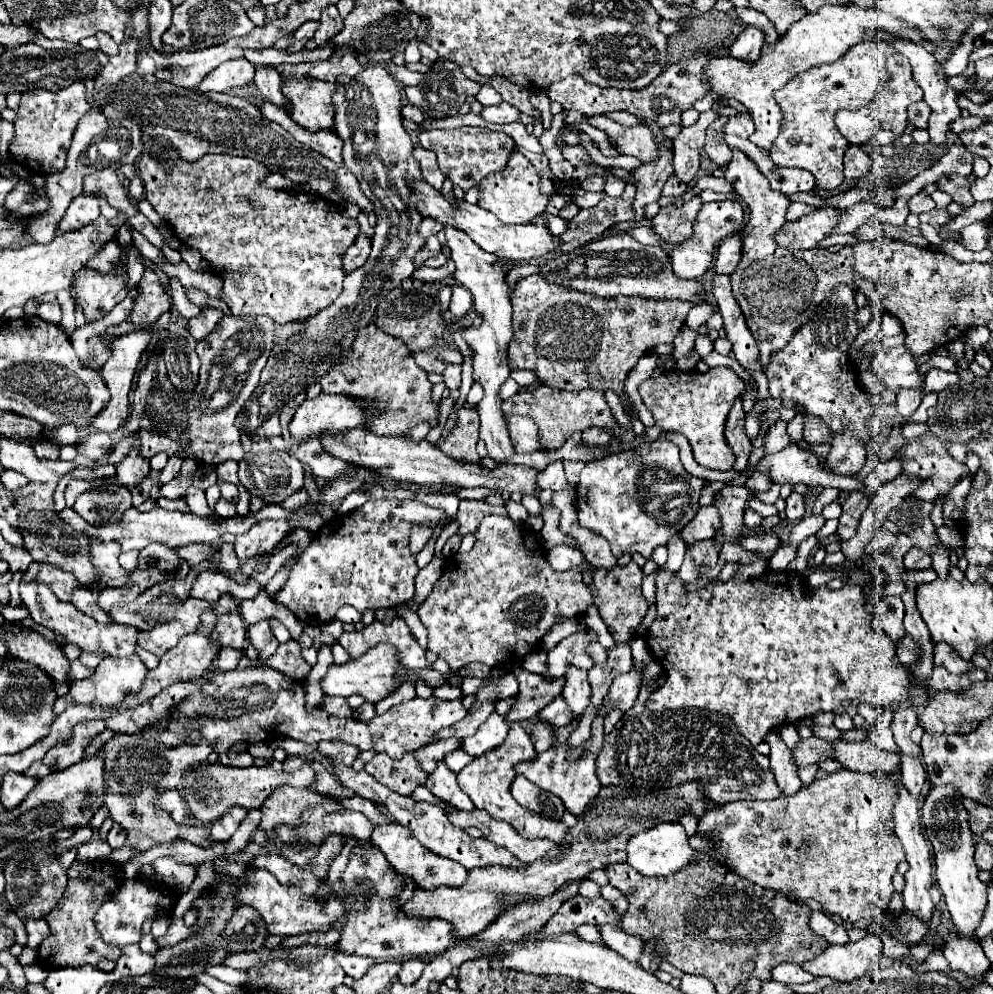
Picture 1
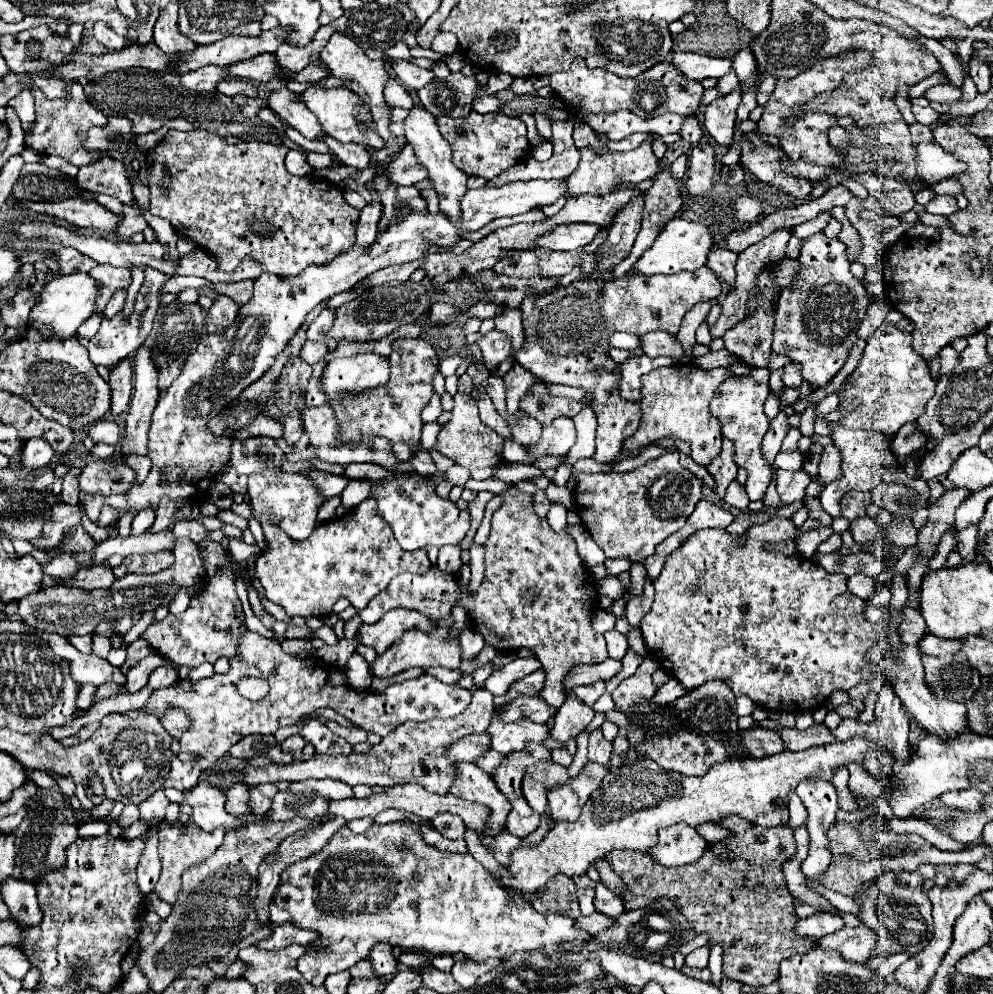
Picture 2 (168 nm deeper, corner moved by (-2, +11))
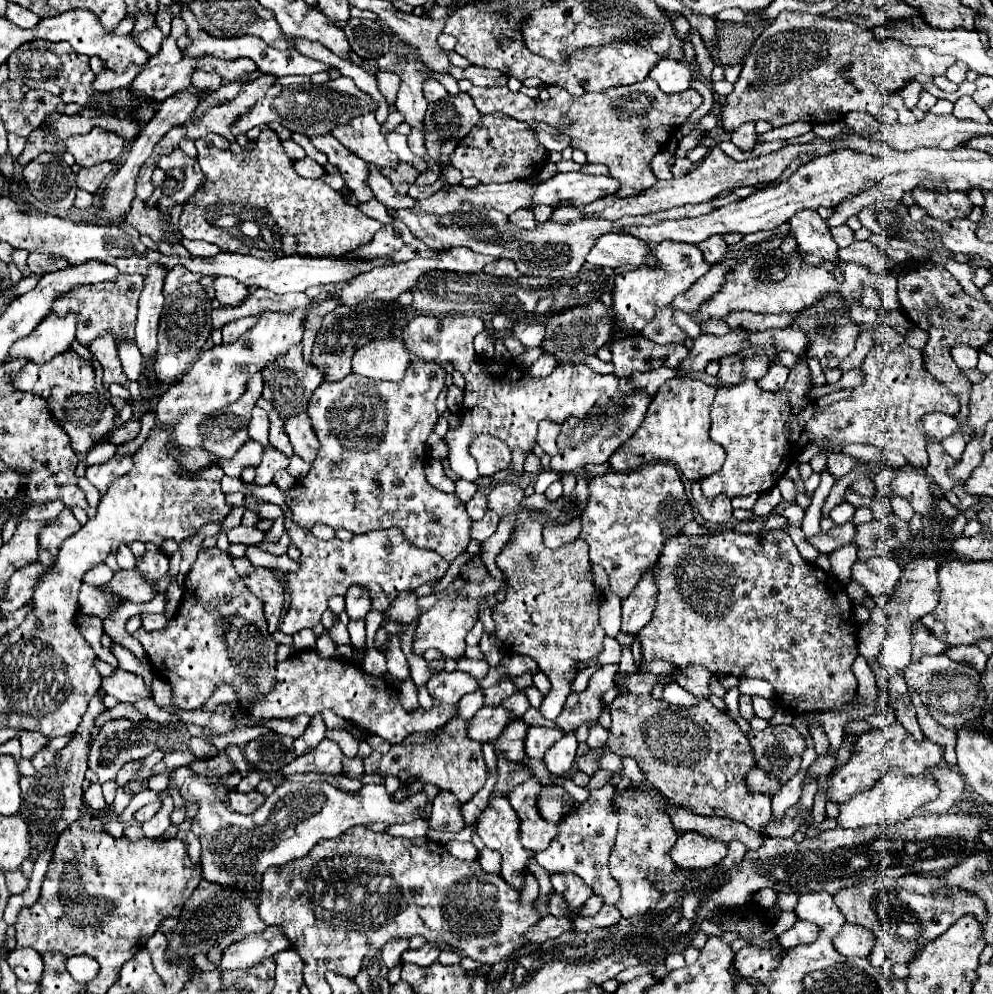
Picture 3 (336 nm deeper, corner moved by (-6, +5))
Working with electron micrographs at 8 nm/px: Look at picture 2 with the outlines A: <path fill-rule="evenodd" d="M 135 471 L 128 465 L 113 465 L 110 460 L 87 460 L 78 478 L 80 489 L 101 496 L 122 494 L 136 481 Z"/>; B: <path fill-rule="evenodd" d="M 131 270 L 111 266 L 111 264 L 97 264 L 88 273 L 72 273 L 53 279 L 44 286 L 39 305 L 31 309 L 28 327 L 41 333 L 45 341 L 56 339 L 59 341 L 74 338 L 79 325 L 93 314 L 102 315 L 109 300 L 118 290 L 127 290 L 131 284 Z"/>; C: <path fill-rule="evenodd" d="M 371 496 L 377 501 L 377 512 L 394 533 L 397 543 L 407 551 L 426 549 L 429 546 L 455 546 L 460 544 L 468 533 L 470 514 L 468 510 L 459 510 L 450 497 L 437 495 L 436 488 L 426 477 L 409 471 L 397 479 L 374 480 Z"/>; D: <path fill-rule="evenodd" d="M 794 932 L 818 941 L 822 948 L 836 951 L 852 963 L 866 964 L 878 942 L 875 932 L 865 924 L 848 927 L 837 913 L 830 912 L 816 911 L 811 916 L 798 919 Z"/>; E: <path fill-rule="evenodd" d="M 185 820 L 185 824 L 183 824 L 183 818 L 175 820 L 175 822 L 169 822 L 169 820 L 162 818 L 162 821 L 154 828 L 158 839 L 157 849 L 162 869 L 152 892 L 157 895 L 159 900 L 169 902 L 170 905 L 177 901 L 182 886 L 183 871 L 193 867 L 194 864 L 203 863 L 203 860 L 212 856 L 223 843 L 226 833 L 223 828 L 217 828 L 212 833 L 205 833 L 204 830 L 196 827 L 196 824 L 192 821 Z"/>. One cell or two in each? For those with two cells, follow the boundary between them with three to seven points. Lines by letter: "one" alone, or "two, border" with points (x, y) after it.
A: one
B: two, border (88, 273), (97, 284), (97, 297), (94, 300), (93, 308), (94, 313)
C: one
D: two, border (845, 926), (827, 933), (818, 941)
E: one

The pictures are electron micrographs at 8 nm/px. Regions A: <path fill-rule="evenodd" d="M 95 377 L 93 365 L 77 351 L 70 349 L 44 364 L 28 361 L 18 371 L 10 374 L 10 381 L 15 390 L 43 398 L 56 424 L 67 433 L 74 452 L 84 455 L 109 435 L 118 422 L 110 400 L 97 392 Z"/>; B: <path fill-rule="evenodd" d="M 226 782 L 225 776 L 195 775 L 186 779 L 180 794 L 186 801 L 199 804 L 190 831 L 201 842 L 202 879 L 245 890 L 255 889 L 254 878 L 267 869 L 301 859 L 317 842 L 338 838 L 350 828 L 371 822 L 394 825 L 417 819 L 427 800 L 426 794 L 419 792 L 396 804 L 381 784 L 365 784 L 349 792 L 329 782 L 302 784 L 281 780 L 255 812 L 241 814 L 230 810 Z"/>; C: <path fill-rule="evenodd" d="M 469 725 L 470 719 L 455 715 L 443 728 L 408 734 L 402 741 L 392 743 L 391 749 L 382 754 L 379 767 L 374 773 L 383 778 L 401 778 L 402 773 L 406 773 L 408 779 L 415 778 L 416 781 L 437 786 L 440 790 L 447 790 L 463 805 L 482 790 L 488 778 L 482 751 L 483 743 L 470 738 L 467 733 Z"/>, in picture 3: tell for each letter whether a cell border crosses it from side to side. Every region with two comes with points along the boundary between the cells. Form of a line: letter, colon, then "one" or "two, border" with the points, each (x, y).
A: one
B: one
C: one

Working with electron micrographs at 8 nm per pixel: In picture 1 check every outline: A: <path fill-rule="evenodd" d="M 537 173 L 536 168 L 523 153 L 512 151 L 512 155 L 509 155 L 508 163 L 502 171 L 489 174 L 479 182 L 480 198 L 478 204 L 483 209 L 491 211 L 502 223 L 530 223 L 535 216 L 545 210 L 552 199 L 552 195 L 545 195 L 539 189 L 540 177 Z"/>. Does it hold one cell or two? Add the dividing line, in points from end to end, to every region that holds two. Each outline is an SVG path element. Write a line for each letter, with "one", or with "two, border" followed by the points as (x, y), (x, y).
A: one

